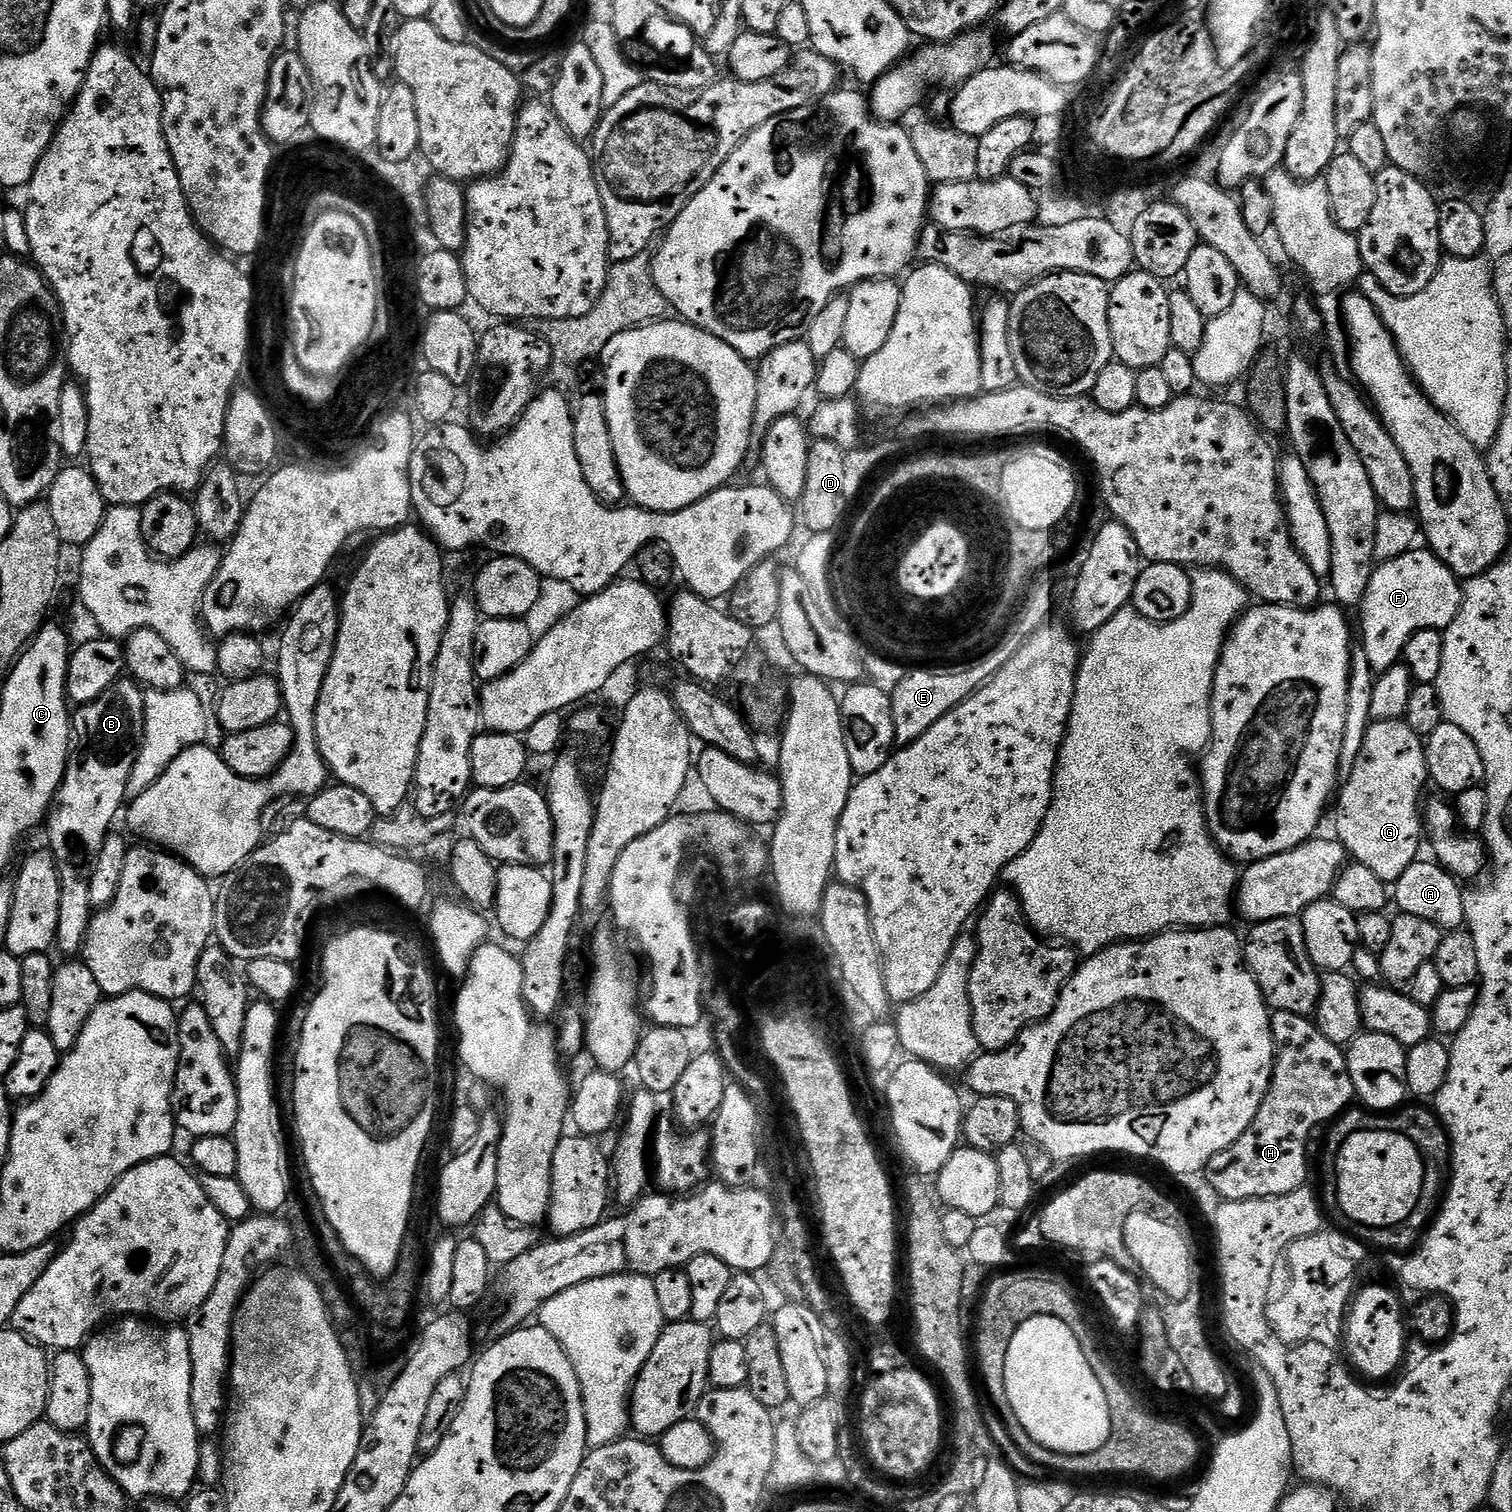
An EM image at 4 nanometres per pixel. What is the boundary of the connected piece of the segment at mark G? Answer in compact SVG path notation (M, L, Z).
M1378 720L1369 723L1367 730L1364 731L1364 741L1362 742L1362 750L1358 754L1358 758L1354 762L1354 766L1347 773L1346 779L1343 781L1342 787L1338 792L1338 799L1336 804L1336 832L1334 832L1335 839L1343 844L1348 851L1349 857L1355 863L1367 866L1374 874L1378 874L1378 878L1382 878L1384 883L1392 886L1398 878L1402 878L1402 874L1406 874L1406 870L1410 870L1410 866L1415 864L1420 852L1420 836L1422 840L1422 800L1420 804L1420 791L1424 788L1424 783L1429 783L1430 777L1428 775L1428 767L1426 766L1426 754L1424 753L1425 741L1417 732L1410 730L1410 726L1404 723L1403 720Z

